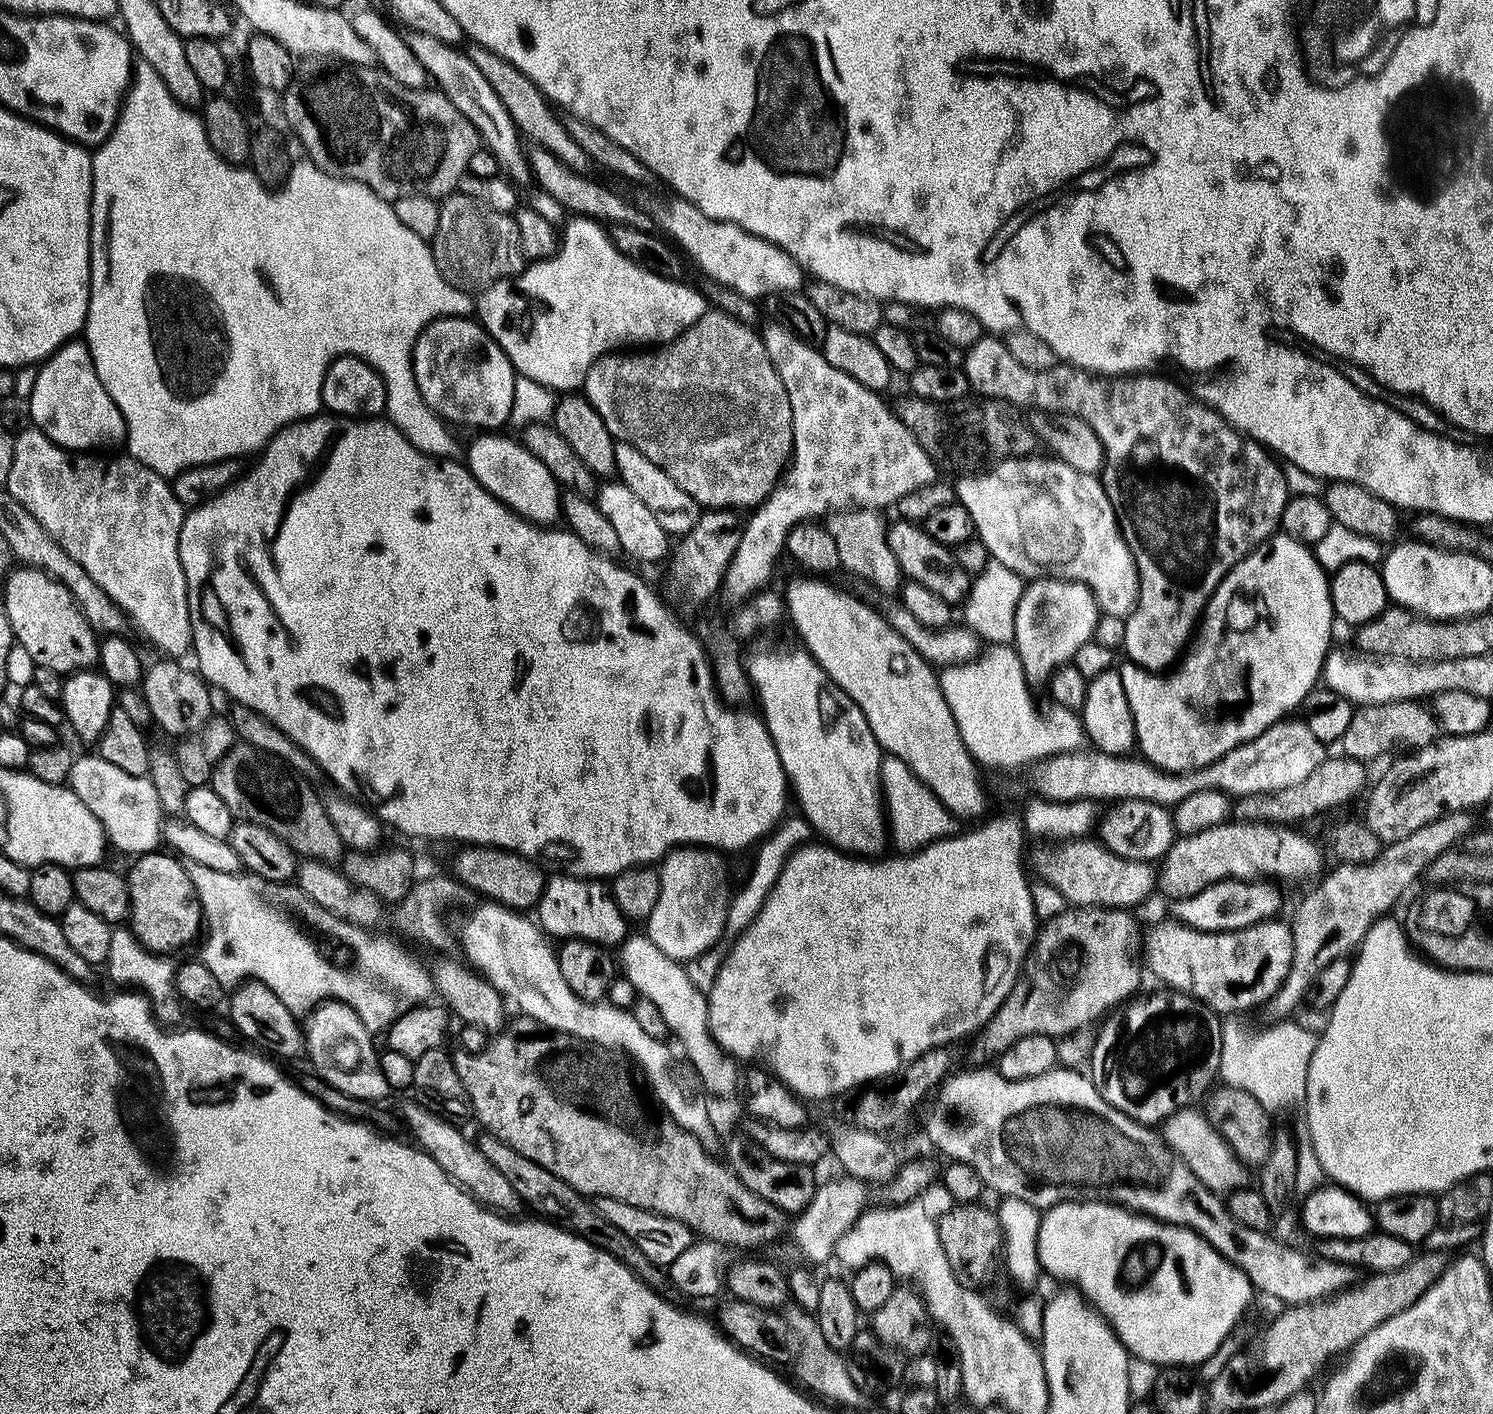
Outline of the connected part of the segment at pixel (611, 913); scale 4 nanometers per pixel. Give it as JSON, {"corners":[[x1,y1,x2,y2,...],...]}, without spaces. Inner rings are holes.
{"corners":[[567,874,549,875,544,882,542,898,534,909,534,919,541,932,549,937,589,940,605,946,619,946,630,935,630,921,618,910,611,891,599,879]]}

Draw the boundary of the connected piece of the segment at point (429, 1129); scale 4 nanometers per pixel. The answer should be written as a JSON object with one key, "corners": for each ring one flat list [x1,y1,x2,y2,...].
{"corners":[[419,1102,411,1103,404,1108,404,1124,412,1131,413,1138,411,1137,411,1139,427,1152,430,1158,434,1158,434,1162,438,1162,438,1166,442,1166,445,1174,458,1187,469,1192,482,1206,500,1213,501,1216,519,1217,525,1211,525,1204,520,1200,514,1187,510,1186,509,1179,482,1154,477,1141,472,1138,467,1140,456,1129,459,1127,453,1121,438,1115,437,1112,431,1112]]}

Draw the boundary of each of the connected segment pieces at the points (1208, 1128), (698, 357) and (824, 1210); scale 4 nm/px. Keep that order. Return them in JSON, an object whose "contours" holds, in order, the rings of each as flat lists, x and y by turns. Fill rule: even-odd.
{"contours":[[[1196,1106,1179,1108,1177,1112,1171,1112,1164,1117,1162,1121,1164,1141,1172,1149,1173,1154,1182,1158,1186,1166,1190,1166,1194,1178,1198,1178,1198,1182,1202,1182,1202,1186,1206,1186,1211,1192,1227,1194,1245,1187,1249,1183,1249,1169,1216,1132,1216,1128,1209,1123,1207,1115,1198,1109]],[[709,310,694,322,694,326,687,328,677,340,671,340,668,344,653,347,651,350,632,350,629,356,624,354,605,354,593,364,586,374,582,385,582,394,602,414,602,422,606,422,606,430,617,442,623,442,642,450,654,466,662,466,690,498,700,503,701,509,731,508,733,510,755,509,766,497,774,491,784,475,792,459,792,411,790,410,790,398,786,394,786,386,782,386,782,378,774,370,774,362,770,362,770,354,766,354,764,337,751,324,743,324,741,320,735,320,730,314]],[[840,1174,837,1180,828,1180,819,1185,814,1198,808,1203,804,1211,791,1221,790,1236,796,1243,796,1248,805,1256,807,1263,812,1266,824,1264,833,1259,838,1238,846,1234,846,1230,853,1228,858,1218,869,1207,868,1201,869,1185,854,1176]]]}

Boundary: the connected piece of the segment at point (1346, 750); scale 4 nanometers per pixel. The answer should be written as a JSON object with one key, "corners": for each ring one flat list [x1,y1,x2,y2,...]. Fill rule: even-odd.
{"corners":[[1419,700,1406,702,1382,702,1381,704,1365,704,1357,707,1350,718,1350,726,1346,726,1346,734,1338,741,1343,755,1371,762,1387,752,1392,752,1396,744,1400,748,1415,750,1433,744,1441,735,1432,709,1427,703]]}

